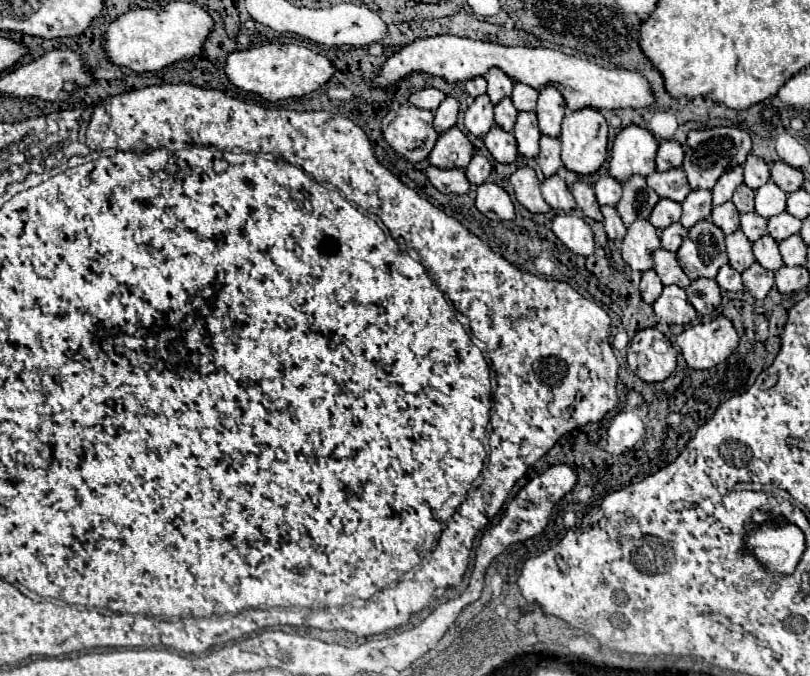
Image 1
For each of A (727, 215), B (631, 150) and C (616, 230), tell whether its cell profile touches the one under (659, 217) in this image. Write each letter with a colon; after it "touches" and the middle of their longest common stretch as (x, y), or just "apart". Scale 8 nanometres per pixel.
A: apart
B: apart
C: apart

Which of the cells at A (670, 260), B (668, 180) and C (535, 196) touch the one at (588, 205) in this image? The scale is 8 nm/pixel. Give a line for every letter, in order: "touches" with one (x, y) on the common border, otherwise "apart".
A: apart
B: apart
C: apart

